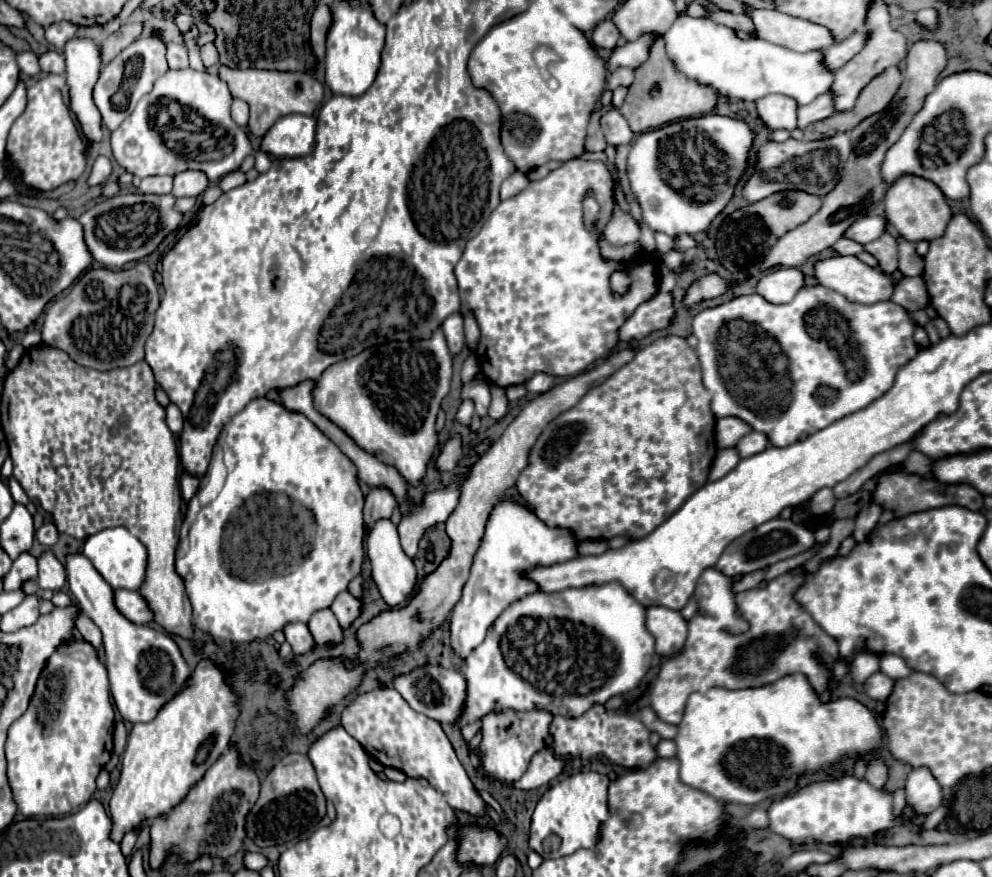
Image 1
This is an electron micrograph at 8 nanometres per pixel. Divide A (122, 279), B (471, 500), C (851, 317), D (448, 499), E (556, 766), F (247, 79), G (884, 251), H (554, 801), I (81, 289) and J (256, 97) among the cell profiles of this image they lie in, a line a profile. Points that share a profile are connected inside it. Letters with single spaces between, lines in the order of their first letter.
A I
B
C
D
E
F J
G
H

